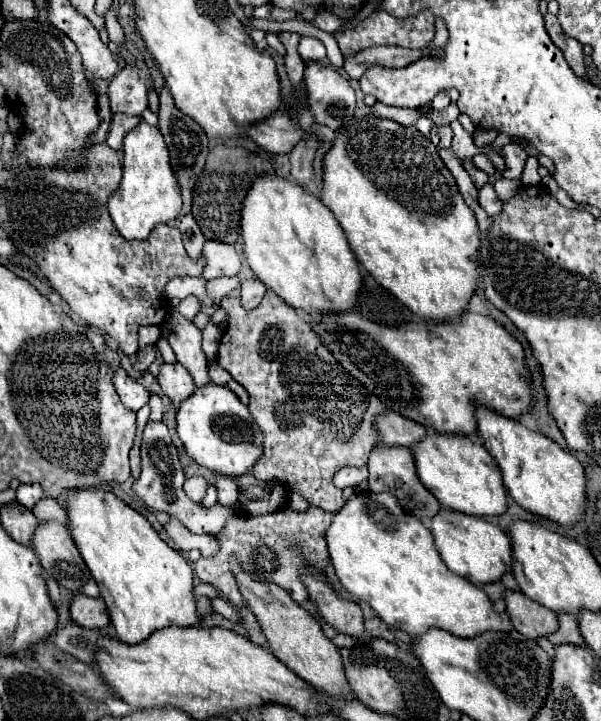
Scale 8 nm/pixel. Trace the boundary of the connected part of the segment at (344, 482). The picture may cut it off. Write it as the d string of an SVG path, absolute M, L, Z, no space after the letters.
M345 468L335 474L335 486L339 488L359 486L363 480L367 480L367 468Z

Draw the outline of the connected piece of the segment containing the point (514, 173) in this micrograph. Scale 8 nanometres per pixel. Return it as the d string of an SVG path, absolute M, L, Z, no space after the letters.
M509 142L505 146L505 170L501 172L503 178L521 178L523 166L527 160L527 152L519 142Z

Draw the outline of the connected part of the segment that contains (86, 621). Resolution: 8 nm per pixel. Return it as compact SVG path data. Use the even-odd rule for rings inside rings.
M77 594L73 598L71 618L83 628L93 628L93 630L101 630L109 624L109 612L103 598L91 598L83 594Z

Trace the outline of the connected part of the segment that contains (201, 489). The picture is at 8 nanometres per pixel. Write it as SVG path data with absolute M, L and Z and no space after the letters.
M193 476L189 480L185 480L185 494L193 500L193 502L201 502L201 494L207 492L207 486L211 482L203 476Z

